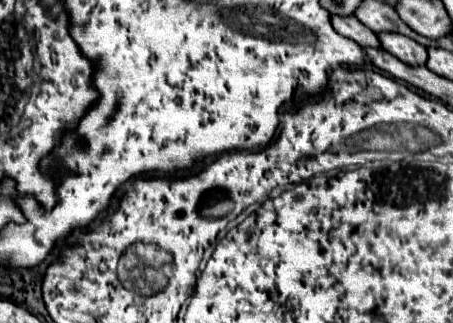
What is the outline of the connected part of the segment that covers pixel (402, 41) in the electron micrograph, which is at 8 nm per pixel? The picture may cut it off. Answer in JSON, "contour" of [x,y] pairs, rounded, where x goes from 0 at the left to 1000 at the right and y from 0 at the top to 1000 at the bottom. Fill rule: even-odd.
{"contour":[[[848,99],[848,105],[830,105],[839,124],[839,142],[870,167],[874,180],[883,180],[887,192],[905,198],[905,204],[923,204],[923,198],[940,198],[940,149],[927,142],[918,124],[896,118],[887,105],[874,99]]]}

